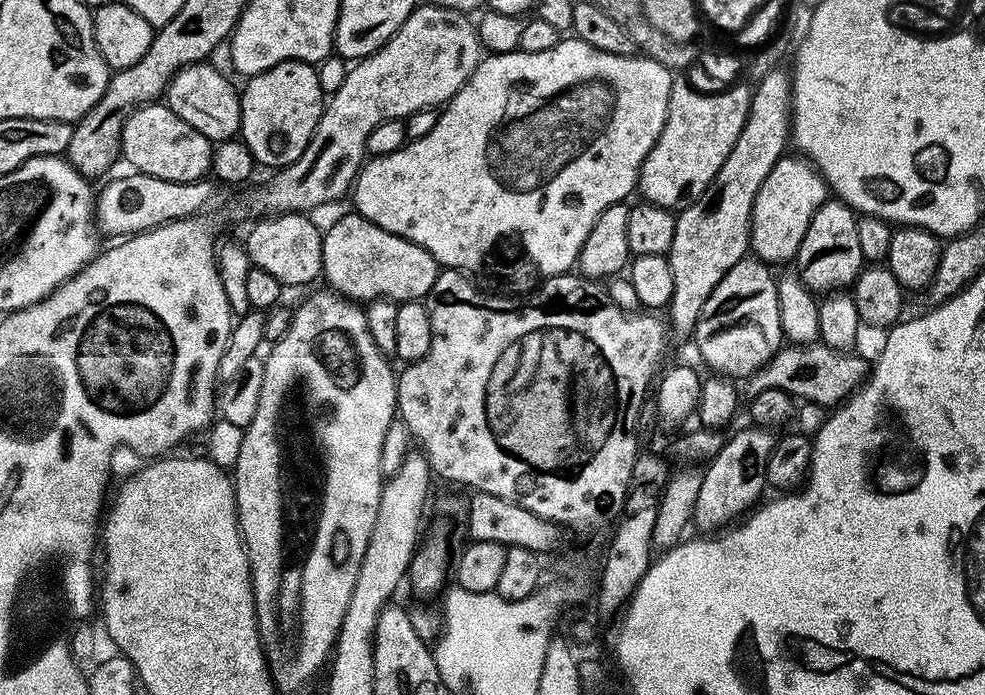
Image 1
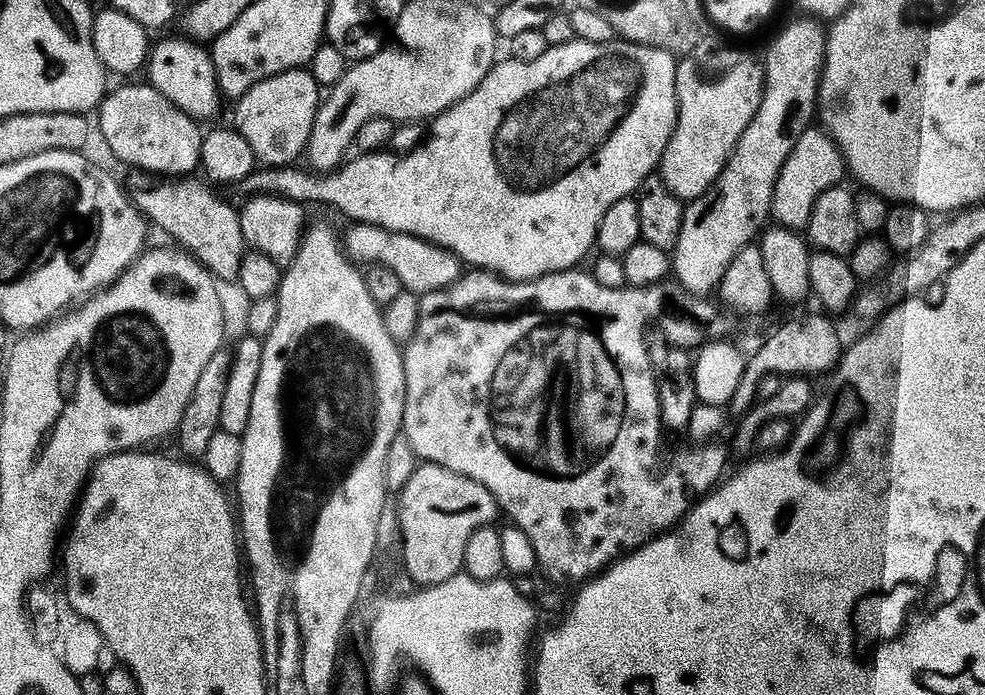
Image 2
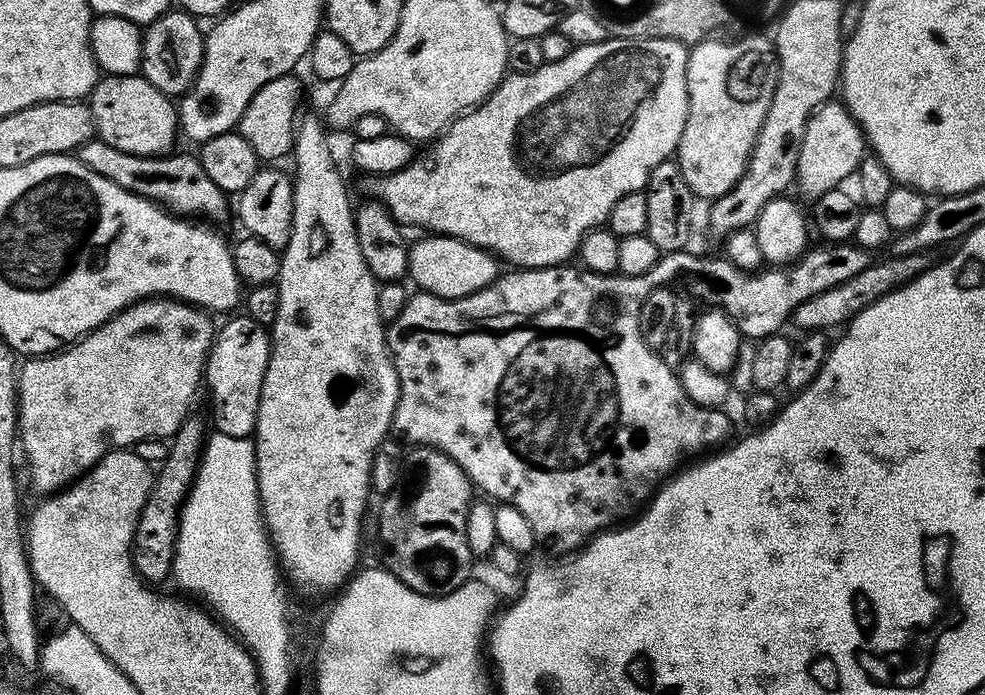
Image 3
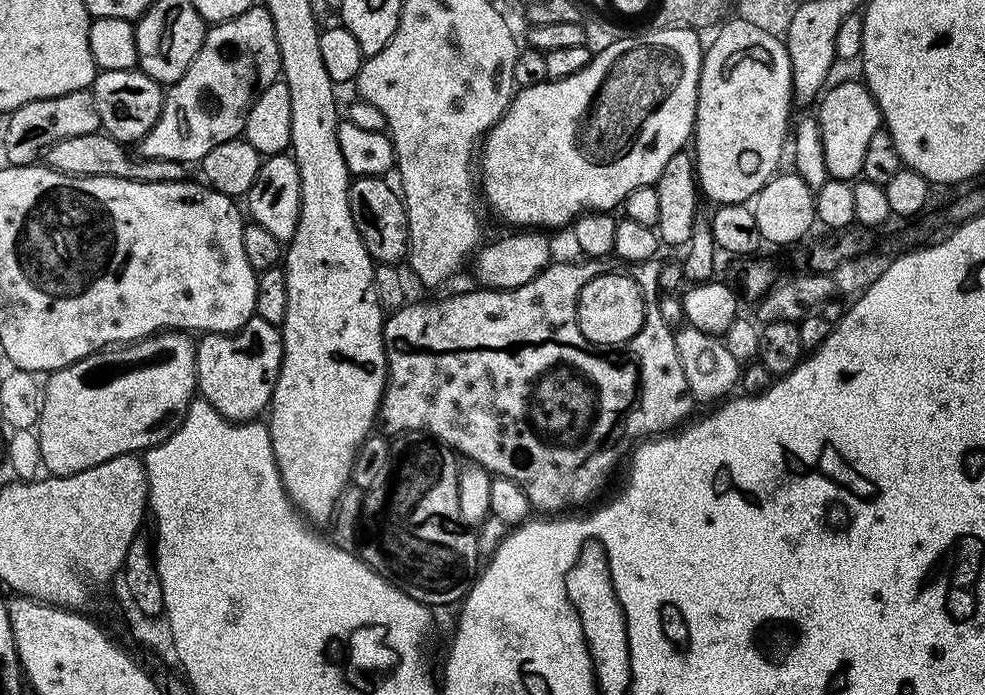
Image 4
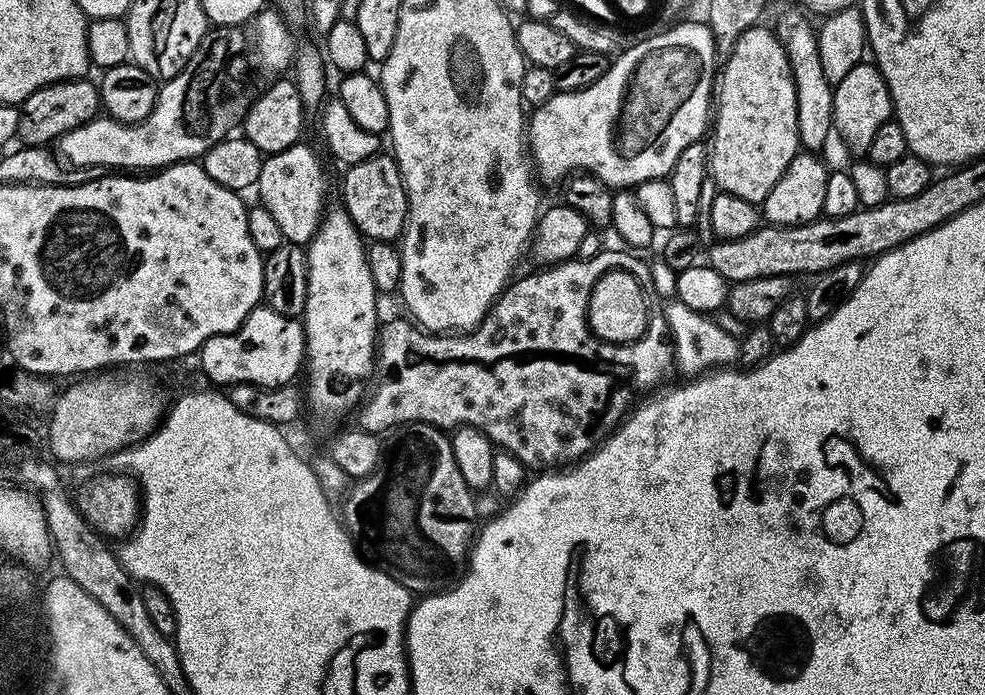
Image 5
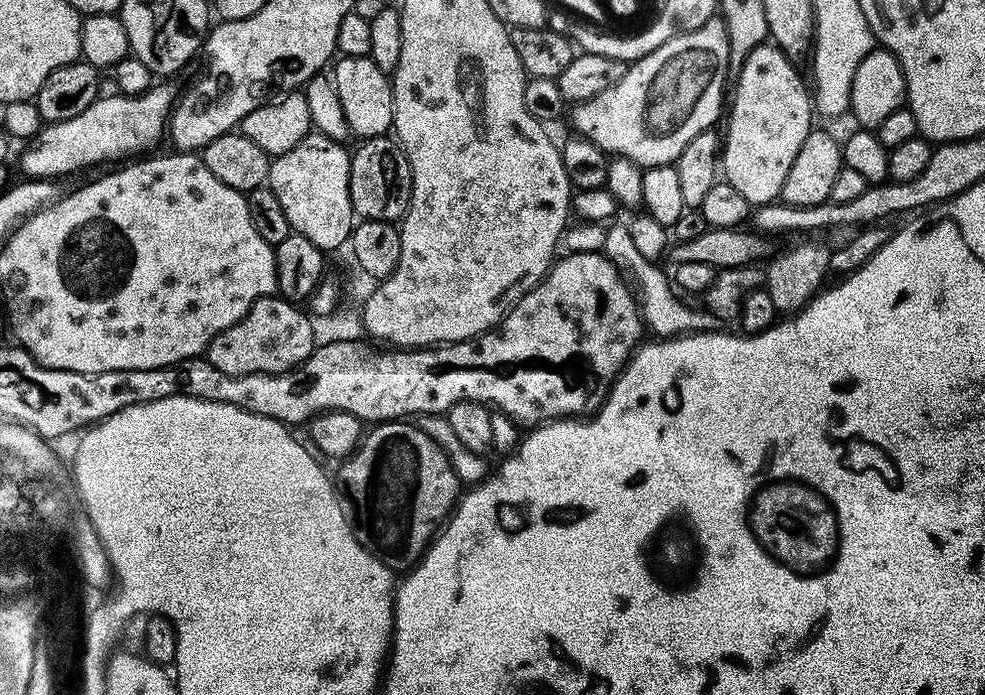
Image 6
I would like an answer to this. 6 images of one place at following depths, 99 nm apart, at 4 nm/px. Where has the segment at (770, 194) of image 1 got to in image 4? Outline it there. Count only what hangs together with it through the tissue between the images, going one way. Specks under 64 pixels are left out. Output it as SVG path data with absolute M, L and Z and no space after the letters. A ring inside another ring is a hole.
M856 80L833 83L819 97L818 119L825 154L825 169L834 180L855 181L862 173L862 158L866 158L866 146L874 133L881 131L882 117L876 99L867 84Z

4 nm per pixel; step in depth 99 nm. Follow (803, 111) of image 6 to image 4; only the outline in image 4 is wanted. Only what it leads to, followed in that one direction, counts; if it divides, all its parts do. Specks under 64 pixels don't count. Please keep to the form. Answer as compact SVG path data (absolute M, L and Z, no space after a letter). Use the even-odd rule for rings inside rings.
M737 16L731 17L729 24L723 24L719 25L720 33L713 38L712 45L704 48L694 129L698 187L716 206L748 204L777 175L781 167L780 155L784 152L784 135L787 137L790 132L788 114L794 105L792 63L787 43L781 37L758 30L753 23L744 22Z

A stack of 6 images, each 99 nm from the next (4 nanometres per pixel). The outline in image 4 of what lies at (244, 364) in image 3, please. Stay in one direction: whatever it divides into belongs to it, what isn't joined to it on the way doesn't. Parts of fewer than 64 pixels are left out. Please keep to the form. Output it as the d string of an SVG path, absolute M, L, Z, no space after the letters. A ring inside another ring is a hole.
M253 315L236 332L209 332L196 344L196 386L199 395L220 416L233 422L252 422L271 405L284 353L281 329Z

